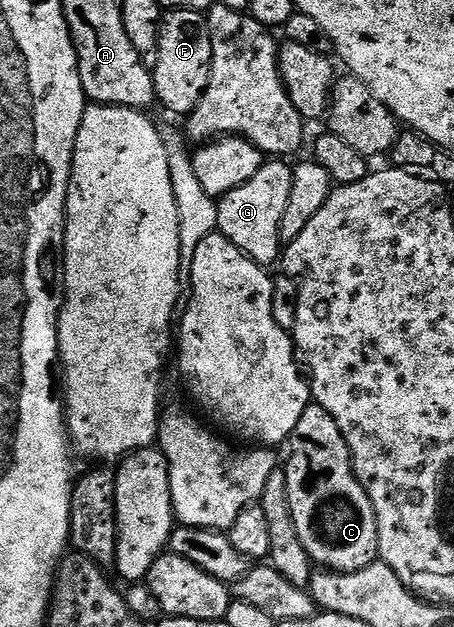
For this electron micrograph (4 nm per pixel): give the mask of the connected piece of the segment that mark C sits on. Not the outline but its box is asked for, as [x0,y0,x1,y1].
[286,402,378,572]

